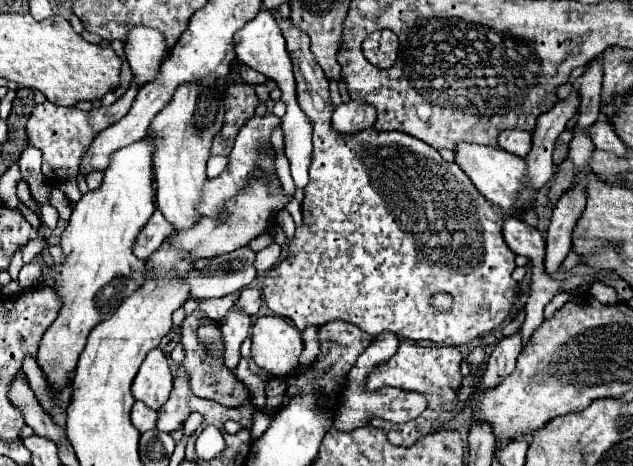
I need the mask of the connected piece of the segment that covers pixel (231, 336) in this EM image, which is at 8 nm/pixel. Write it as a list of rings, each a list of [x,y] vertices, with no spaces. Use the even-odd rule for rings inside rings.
[[[235,303],[221,319],[221,329],[225,335],[225,367],[235,369],[241,359],[239,347],[251,331],[251,317],[239,309],[239,303]]]

